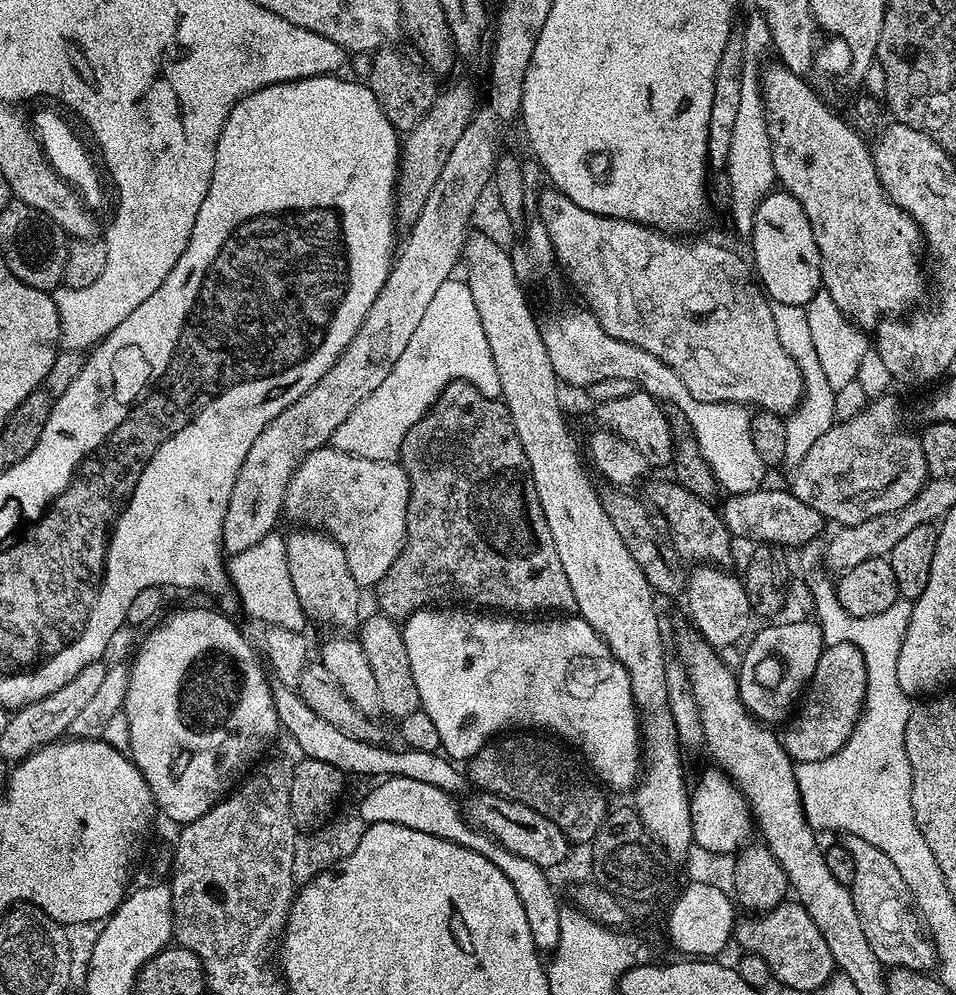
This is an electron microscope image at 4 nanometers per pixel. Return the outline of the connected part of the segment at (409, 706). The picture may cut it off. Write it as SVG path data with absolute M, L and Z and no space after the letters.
M375 615L363 617L358 628L358 639L362 650L366 650L366 659L370 662L370 670L378 682L380 711L385 717L393 716L399 721L406 718L406 714L421 711L418 686L414 682L414 670L410 670L410 657L406 654L406 642L401 625L391 616Z

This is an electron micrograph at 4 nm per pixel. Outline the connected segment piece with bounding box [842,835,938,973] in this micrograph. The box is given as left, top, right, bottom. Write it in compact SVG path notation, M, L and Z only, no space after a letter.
M845 835L842 847L854 858L854 882L850 885L854 910L858 910L858 922L862 922L862 931L866 934L866 942L870 942L870 950L878 954L885 969L905 968L931 973L938 964L936 945L920 919L910 886L906 886L894 862L890 862L878 846L870 846L870 842L857 836Z

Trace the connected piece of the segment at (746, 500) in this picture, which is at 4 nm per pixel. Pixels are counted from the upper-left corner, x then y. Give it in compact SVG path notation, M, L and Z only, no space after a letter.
M766 489L731 493L723 506L720 506L724 525L735 539L746 538L756 544L777 544L783 548L802 548L805 544L811 544L820 538L818 536L826 527L826 521L818 510L799 501L789 489Z

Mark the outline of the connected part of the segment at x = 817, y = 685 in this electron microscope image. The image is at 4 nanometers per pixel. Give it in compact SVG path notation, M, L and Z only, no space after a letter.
M853 644L825 647L794 715L787 721L788 729L782 732L784 748L796 764L818 762L842 750L864 711L867 677L866 662L862 662L862 654Z

